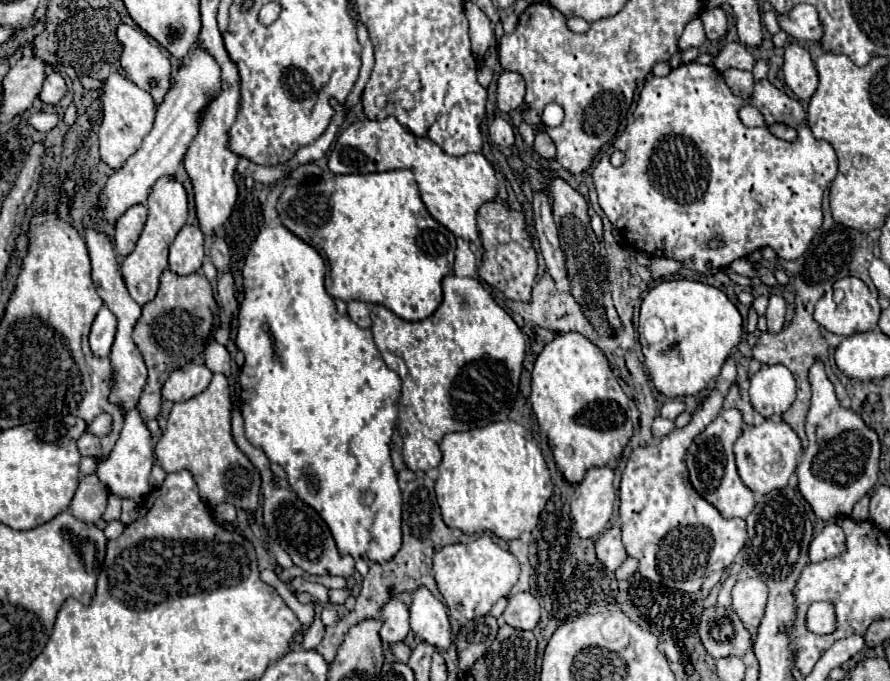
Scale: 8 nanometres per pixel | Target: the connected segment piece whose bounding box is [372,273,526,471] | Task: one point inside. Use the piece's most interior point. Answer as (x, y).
(460, 368)

